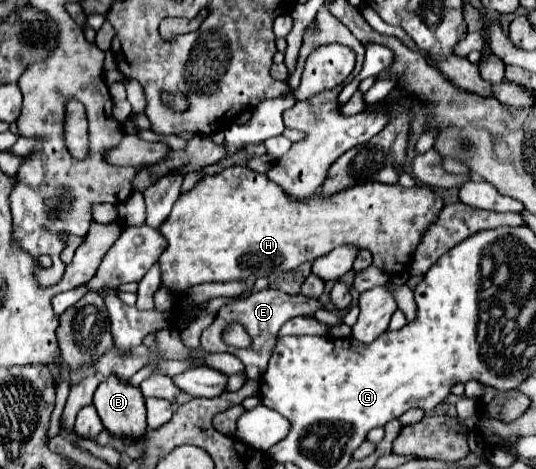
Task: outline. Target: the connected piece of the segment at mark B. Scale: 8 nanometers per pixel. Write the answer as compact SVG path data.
M108 376L94 392L94 406L104 428L118 438L140 438L146 432L146 406L140 388Z

